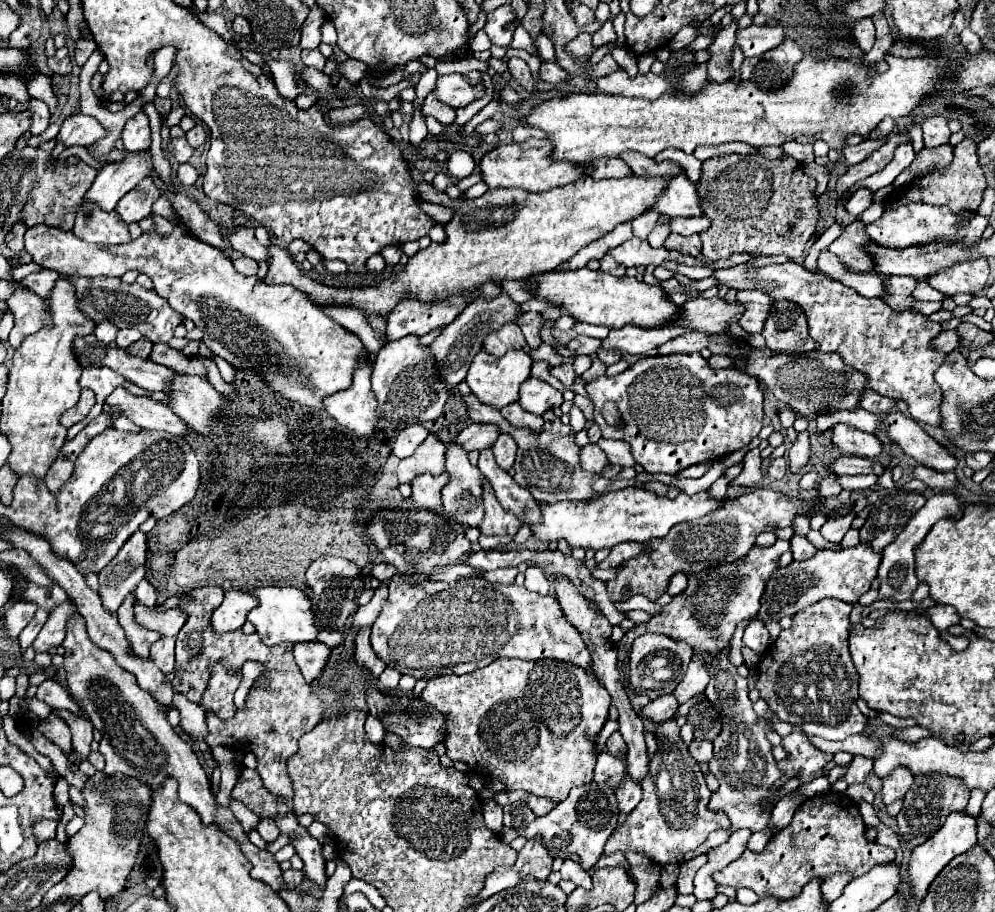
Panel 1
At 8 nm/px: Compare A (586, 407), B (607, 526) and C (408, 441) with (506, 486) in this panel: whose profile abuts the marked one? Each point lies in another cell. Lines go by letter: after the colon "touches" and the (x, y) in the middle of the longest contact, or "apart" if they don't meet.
A: apart
B: touches (539, 515)
C: apart

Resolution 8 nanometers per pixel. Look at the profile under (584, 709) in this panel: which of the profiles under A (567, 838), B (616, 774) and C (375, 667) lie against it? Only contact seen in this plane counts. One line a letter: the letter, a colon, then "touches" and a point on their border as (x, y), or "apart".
A: touches (573, 788)
B: touches (594, 767)
C: apart

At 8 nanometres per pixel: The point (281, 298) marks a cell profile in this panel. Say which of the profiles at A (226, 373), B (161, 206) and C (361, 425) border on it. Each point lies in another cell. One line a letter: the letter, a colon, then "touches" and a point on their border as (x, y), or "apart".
A: touches (224, 360)
B: touches (165, 217)
C: touches (341, 390)

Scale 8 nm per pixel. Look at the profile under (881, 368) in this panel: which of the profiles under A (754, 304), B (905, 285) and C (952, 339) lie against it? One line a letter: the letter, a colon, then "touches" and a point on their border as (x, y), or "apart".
A: touches (758, 290)
B: touches (903, 310)
C: touches (935, 348)

